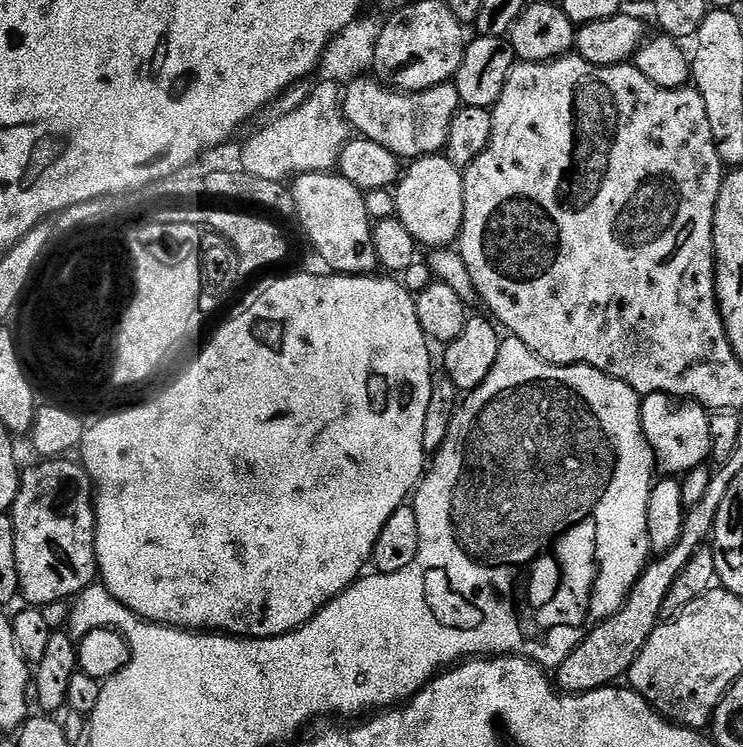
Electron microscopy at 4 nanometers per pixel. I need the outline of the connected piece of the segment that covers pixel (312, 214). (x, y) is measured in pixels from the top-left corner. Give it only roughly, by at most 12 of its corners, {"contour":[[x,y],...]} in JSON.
{"contour":[[335,171],[290,187],[317,254],[333,273],[380,268],[364,193]]}

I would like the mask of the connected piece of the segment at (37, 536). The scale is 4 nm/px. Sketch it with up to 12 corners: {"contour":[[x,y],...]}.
{"contour":[[25,467],[10,513],[19,595],[71,601],[97,579],[92,480]]}

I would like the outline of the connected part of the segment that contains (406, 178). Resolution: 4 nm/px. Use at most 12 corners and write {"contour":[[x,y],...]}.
{"contour":[[423,156],[395,185],[396,216],[425,249],[460,239],[464,173]]}

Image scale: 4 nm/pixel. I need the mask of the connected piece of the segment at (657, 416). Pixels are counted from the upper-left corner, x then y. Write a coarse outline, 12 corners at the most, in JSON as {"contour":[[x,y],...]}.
{"contour":[[650,394],[642,430],[676,478],[708,464],[712,416],[694,400]]}

